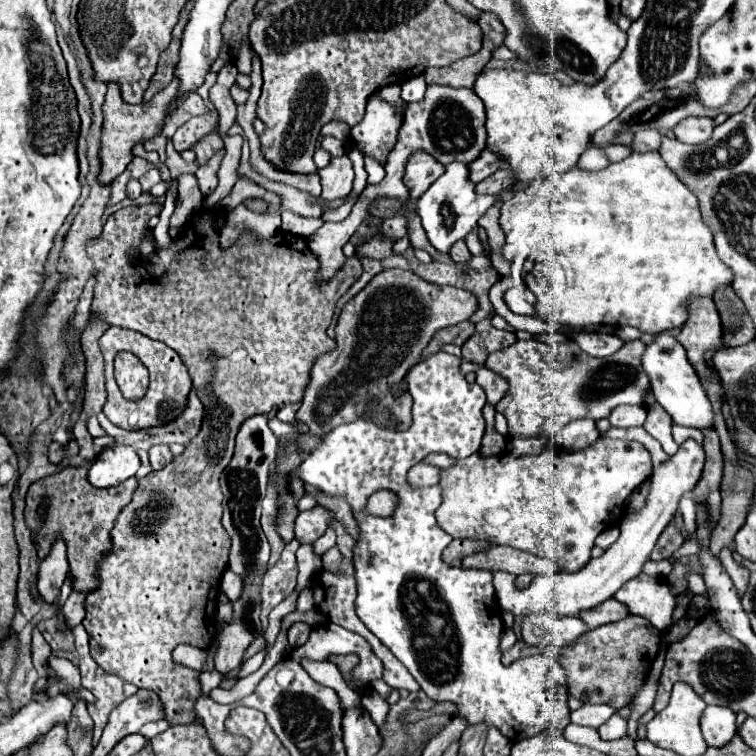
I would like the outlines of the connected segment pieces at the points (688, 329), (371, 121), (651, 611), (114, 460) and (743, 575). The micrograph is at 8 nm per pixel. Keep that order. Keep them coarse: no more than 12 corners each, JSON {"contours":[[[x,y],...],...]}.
{"contours":[[[711,299],[691,301],[677,341],[699,377],[715,379],[707,351],[725,349]],[[371,97],[351,141],[383,163],[401,121],[395,109]],[[645,573],[615,599],[633,615],[669,629],[677,603],[665,579]],[[111,445],[95,457],[89,481],[115,487],[141,461],[129,445]],[[729,547],[719,559],[737,587],[739,597],[747,591],[749,571],[733,559]]]}

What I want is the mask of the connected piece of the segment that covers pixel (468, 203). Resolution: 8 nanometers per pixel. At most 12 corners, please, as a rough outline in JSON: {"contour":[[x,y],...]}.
{"contour":[[469,165],[445,173],[417,203],[441,253],[477,229],[501,197],[481,195]]}

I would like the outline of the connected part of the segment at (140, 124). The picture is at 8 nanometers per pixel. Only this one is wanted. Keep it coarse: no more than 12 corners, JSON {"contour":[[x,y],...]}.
{"contour":[[179,77],[149,103],[129,105],[111,81],[105,95],[101,183],[133,161],[157,137]]}

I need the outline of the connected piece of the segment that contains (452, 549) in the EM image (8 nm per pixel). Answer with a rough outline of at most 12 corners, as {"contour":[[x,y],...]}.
{"contour":[[453,539],[443,561],[459,567],[461,561],[485,549],[487,541]]}

